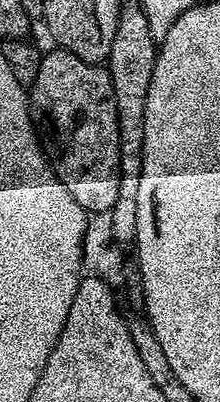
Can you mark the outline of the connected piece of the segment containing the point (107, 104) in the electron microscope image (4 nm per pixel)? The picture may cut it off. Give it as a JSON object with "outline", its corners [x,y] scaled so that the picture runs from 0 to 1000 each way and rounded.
{"outline":[[[232,117],[177,154],[177,184],[127,221],[132,284],[150,291],[150,316],[168,323],[168,346],[205,373],[241,430],[305,463],[305,483],[377,512],[391,530],[468,527],[495,532],[523,512],[545,453],[545,348],[541,294],[527,289],[523,226],[509,224],[505,184],[491,167],[418,159],[350,144],[295,119]]]}

